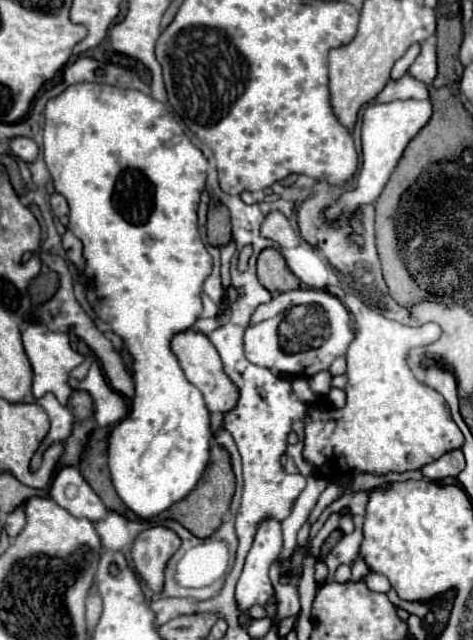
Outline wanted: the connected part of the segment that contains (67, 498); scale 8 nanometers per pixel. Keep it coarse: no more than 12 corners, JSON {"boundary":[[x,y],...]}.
{"boundary":[[64,465],[50,485],[50,497],[76,517],[100,521],[102,499]]}

